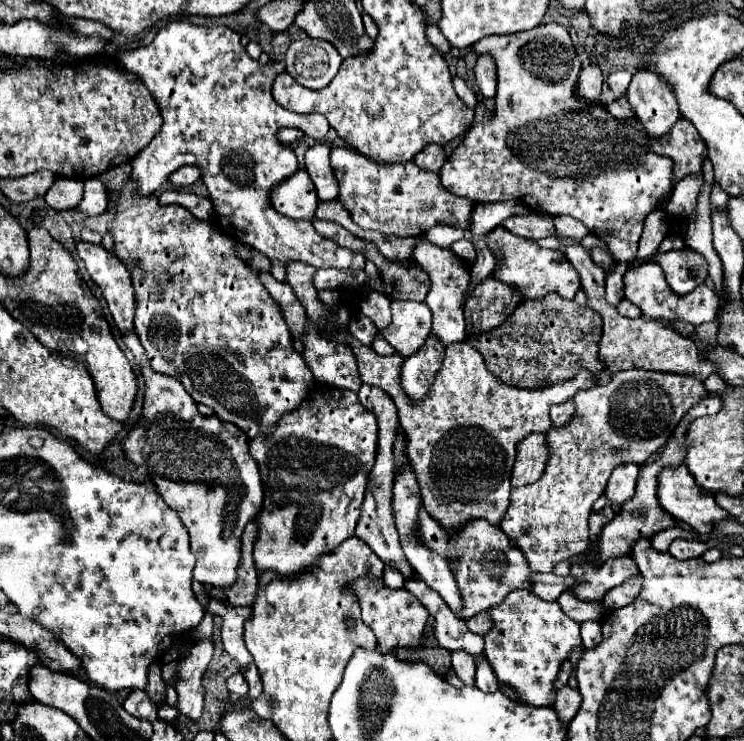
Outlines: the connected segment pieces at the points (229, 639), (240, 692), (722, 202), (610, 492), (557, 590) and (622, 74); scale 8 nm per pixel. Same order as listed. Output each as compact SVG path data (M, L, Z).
M210 604L210 614L220 614L220 616L230 614L232 616L232 620L224 620L222 644L224 644L224 650L238 662L238 672L244 674L248 664L252 662L252 656L244 644L244 620L248 618L248 610L246 608L230 608L226 604Z
M242 674L230 676L230 678L226 680L226 686L228 686L232 698L246 698L246 694L248 694L248 684L246 684L246 680L244 680Z
M714 184L712 196L710 196L712 208L716 208L716 210L726 210L726 202L728 202L728 194L726 194L718 184Z
M624 464L612 472L608 486L606 486L606 498L608 504L624 504L634 496L638 478L638 466L636 464Z
M530 574L530 590L540 596L542 600L558 600L562 592L568 590L568 576L556 576L556 574Z
M626 70L616 71L609 75L607 82L615 96L615 99L627 93L631 79L632 74Z

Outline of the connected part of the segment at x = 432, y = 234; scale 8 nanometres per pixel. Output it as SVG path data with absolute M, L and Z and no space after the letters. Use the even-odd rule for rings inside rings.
M438 224L426 232L426 240L432 242L434 246L440 246L440 248L444 248L444 246L448 248L460 238L464 238L462 228L452 228L452 226L442 226L442 224Z

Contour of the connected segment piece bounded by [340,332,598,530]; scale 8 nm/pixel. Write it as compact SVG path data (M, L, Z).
M344 332L340 340L352 344L362 382L382 388L394 400L400 426L406 432L406 450L420 486L422 506L448 530L456 530L460 524L474 518L500 524L510 500L510 476L518 442L532 432L548 432L552 426L548 416L550 404L562 404L578 390L592 388L598 382L596 374L582 368L572 380L564 380L550 388L520 390L488 372L484 358L480 352L472 350L468 342L456 342L446 348L442 368L436 372L428 394L412 402L400 384L404 356L398 352L392 356L378 356L348 332Z

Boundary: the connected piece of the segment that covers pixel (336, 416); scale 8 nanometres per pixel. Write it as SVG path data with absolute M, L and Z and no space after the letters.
M314 384L304 402L296 410L284 414L270 432L260 432L250 440L250 454L258 462L264 486L264 504L256 516L258 540L254 544L258 572L274 570L280 576L298 574L304 568L310 568L318 556L332 552L344 540L354 536L376 450L376 416L360 404L356 392L320 384Z

